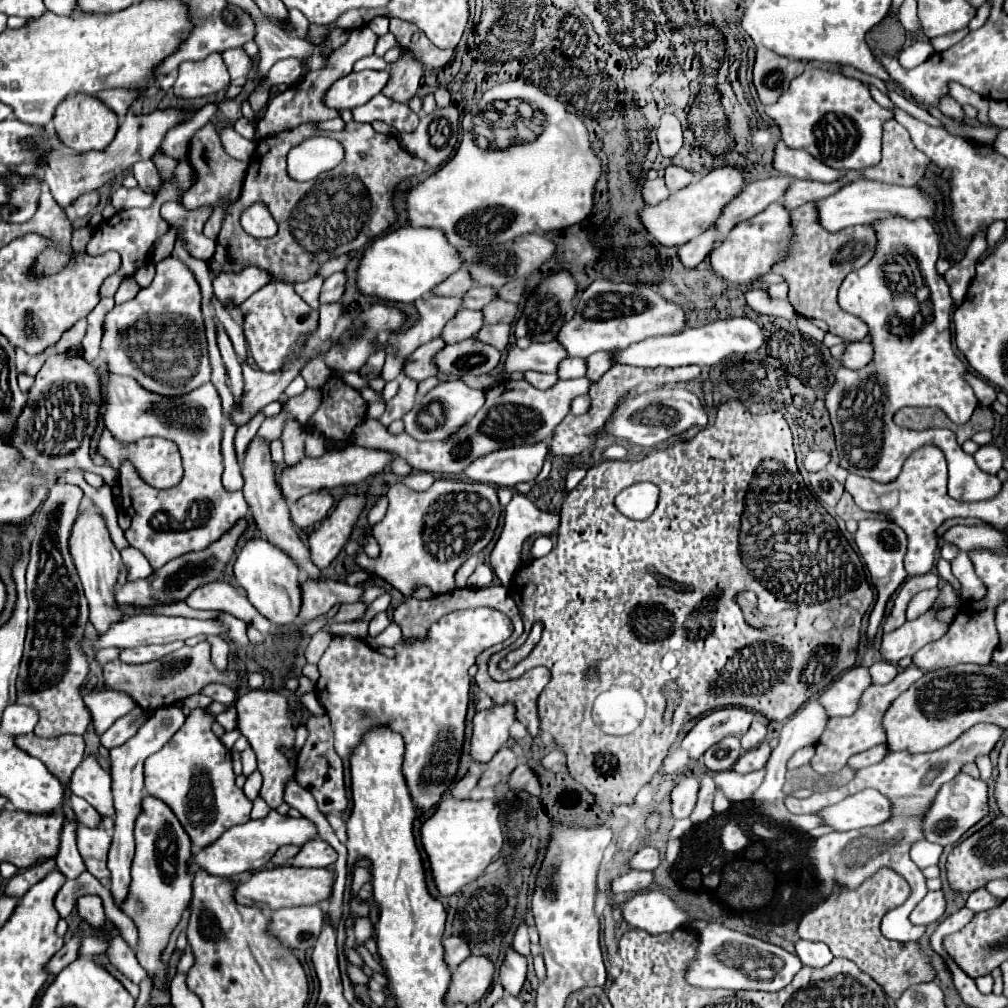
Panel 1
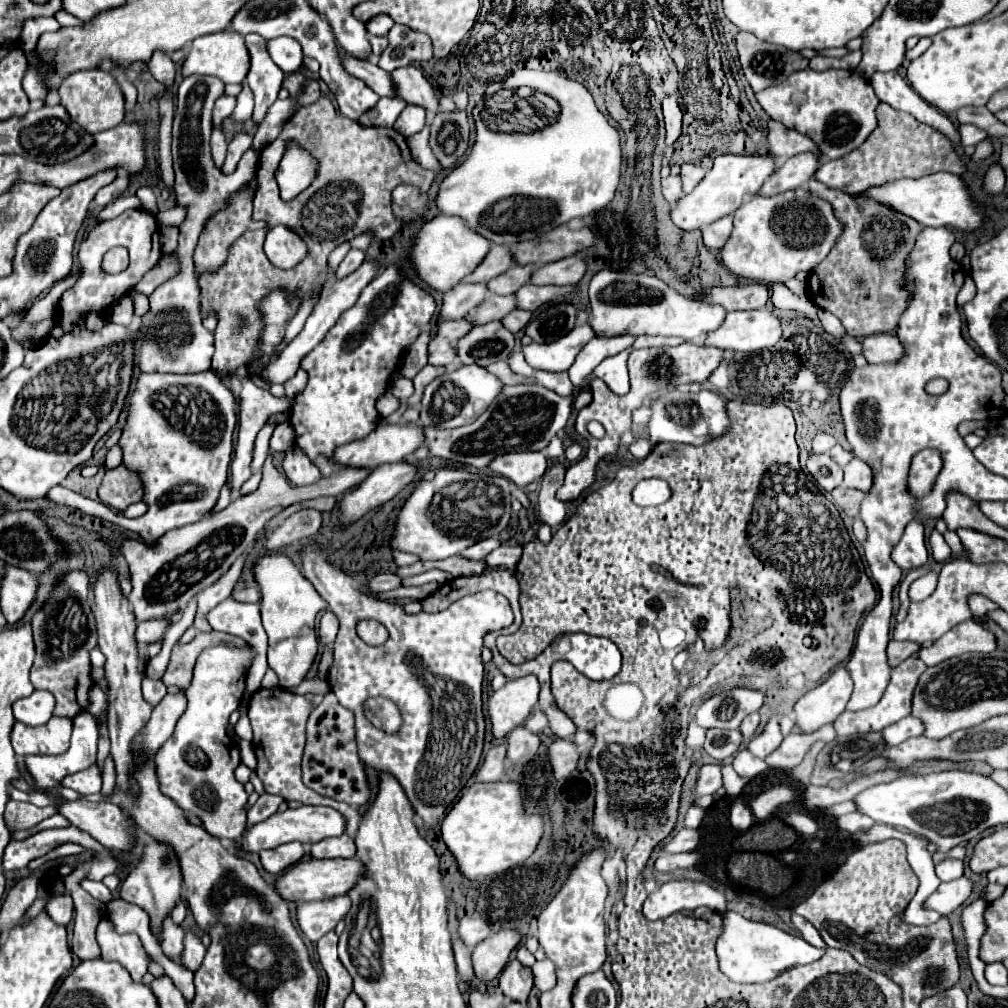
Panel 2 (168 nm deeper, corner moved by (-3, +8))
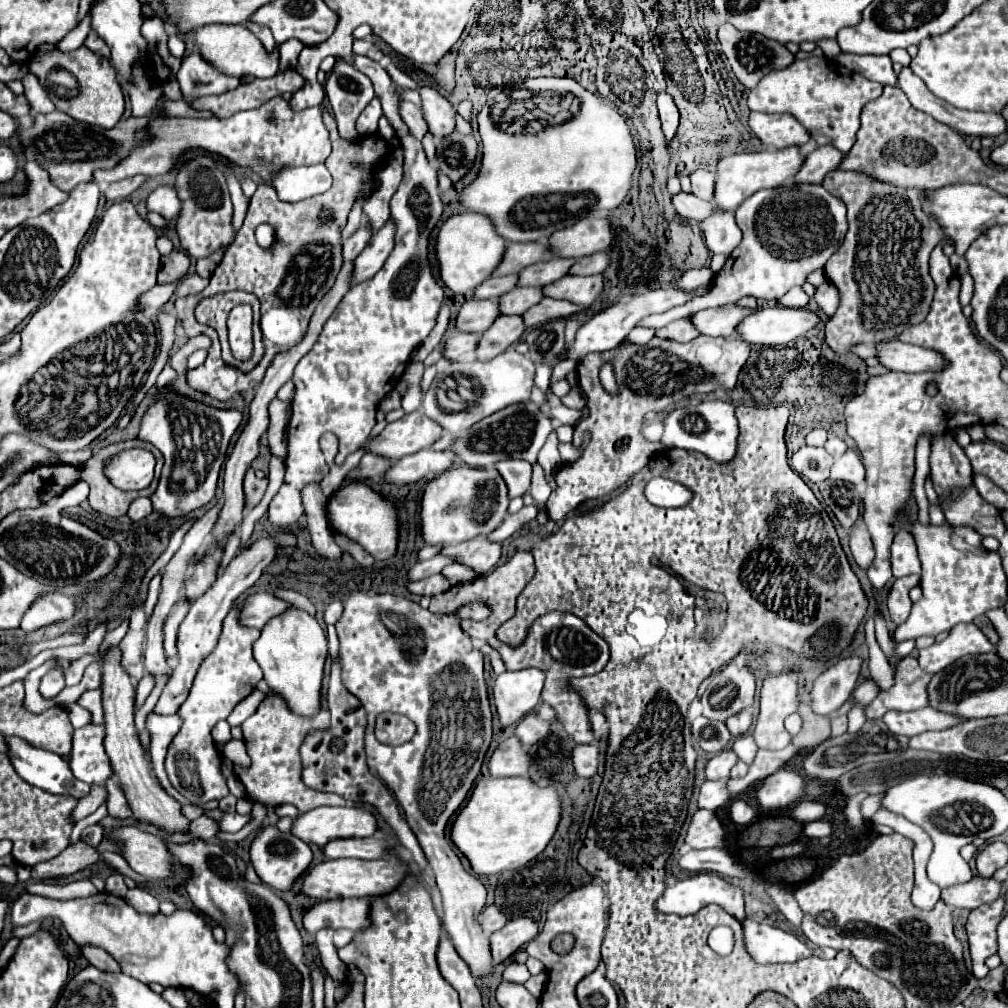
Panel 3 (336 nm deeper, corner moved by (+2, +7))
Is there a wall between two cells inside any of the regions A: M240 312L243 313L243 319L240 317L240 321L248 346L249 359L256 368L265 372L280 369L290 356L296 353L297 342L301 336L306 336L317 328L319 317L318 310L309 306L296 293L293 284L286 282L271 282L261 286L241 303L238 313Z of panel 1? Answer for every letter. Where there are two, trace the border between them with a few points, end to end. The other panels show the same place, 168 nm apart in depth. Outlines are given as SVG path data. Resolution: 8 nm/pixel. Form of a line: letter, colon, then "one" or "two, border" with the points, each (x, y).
A: one

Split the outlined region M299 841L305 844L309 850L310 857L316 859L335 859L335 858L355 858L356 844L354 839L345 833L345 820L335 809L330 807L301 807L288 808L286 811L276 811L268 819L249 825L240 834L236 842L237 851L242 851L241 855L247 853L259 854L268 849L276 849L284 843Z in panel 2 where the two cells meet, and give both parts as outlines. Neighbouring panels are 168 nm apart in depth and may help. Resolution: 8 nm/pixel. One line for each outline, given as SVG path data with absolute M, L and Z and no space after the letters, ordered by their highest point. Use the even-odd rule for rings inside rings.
M302 805L298 809L288 808L282 812L276 811L268 819L255 823L255 825L249 825L248 829L245 829L235 842L237 851L242 851L241 855L247 853L259 854L268 849L276 849L280 845L284 845L284 843L299 841L299 843L307 846L325 838L340 836L344 832L344 816L335 811L335 809L330 807L306 807L306 805Z
M344 834L307 845L310 857L316 859L355 858L354 839Z

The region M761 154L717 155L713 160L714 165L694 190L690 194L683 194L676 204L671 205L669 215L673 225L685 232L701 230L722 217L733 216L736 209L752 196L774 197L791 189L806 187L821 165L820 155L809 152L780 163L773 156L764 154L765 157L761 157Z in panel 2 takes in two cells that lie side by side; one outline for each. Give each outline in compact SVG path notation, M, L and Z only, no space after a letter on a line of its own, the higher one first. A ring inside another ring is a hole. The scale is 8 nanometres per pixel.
M760 152L756 155L717 155L713 160L712 168L696 185L690 194L683 194L676 204L671 205L669 210L670 220L677 229L690 232L701 230L707 225L711 225L722 217L733 216L736 209L744 204L746 200L758 194L762 184L778 166L778 161Z
M809 152L780 161L776 170L758 190L758 195L774 197L791 189L806 187L819 169L819 165L821 165L820 155Z

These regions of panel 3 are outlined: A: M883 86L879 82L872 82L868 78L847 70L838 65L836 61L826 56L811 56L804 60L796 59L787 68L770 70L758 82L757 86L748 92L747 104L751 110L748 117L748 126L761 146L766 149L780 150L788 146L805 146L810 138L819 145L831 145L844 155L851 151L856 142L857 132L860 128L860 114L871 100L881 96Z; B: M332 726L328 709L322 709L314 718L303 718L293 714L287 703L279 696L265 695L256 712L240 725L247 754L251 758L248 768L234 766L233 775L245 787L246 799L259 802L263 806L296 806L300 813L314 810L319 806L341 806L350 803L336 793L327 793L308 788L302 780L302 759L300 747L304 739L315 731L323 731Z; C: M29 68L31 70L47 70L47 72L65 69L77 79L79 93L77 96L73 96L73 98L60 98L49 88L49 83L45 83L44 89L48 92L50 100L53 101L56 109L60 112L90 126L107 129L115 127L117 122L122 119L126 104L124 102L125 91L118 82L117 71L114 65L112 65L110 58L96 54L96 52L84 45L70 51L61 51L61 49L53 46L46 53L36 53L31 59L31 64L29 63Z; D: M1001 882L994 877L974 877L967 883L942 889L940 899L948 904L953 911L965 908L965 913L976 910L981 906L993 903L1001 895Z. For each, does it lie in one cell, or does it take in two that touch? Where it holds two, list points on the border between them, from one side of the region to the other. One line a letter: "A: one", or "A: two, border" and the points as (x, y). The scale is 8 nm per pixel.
A: two, border (751, 111), (767, 113), (788, 112), (805, 128), (810, 137)
B: one
C: one
D: one

